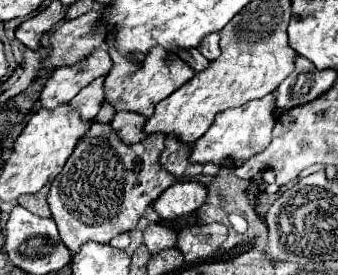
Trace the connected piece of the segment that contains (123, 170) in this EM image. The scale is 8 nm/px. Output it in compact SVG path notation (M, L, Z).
M92 122L90 130L80 138L48 192L52 220L72 254L78 252L84 242L108 244L114 236L132 230L142 218L146 206L168 186L178 182L158 164L164 140L166 136L162 134L150 134L146 140L126 146L108 124Z

